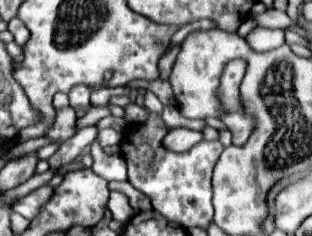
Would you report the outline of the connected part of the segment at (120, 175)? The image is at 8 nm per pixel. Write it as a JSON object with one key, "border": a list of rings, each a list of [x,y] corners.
{"border":[[[92,143],[92,167],[96,175],[106,181],[126,181],[126,159],[122,155],[108,155],[100,149],[100,145]]]}

